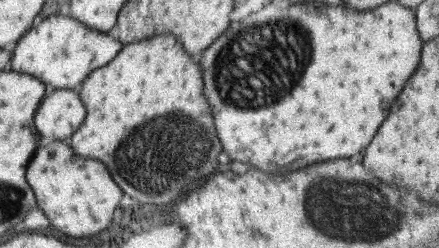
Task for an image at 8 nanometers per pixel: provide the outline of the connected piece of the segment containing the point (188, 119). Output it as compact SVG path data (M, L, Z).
M172 34L154 35L140 42L123 45L114 60L93 70L78 87L87 113L80 128L69 138L74 154L104 162L123 192L133 200L160 209L174 204L206 176L214 174L218 166L216 158L223 151L214 130L210 106L202 94L202 68L194 64L182 48L183 43Z

